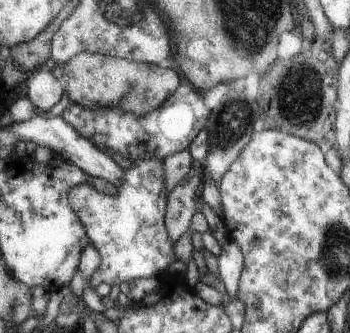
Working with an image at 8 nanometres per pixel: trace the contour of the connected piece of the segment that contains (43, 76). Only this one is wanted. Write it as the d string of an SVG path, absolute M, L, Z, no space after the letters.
M36 68L32 70L25 81L26 96L34 108L40 112L47 112L56 105L64 90L58 80L57 71L46 70L46 68Z

